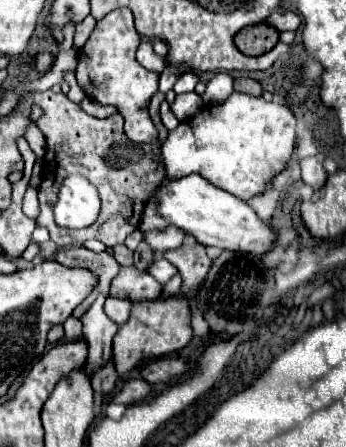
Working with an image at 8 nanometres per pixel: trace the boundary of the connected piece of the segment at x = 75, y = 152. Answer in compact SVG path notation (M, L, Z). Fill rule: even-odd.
M52 90L40 92L32 96L32 102L42 108L42 116L36 120L36 126L44 132L46 136L46 156L44 156L44 170L42 170L42 184L38 188L38 202L40 202L40 214L36 218L38 226L48 228L50 240L56 242L60 248L68 246L82 246L84 240L96 238L104 246L116 246L126 240L128 234L132 234L142 218L144 206L150 200L150 194L154 192L154 186L158 186L164 178L164 162L161 158L160 146L168 137L169 131L164 128L158 106L164 100L162 92L156 92L150 104L150 118L158 130L158 139L148 146L148 144L134 144L126 138L124 134L124 118L122 114L112 114L104 120L86 114L80 104L70 102L64 94L54 94ZM150 156L159 156L159 161L154 161ZM78 172L86 176L100 192L102 198L102 214L98 220L82 230L66 230L58 228L54 224L54 214L52 206L56 204L58 198L58 188L60 182L64 180L66 174Z

